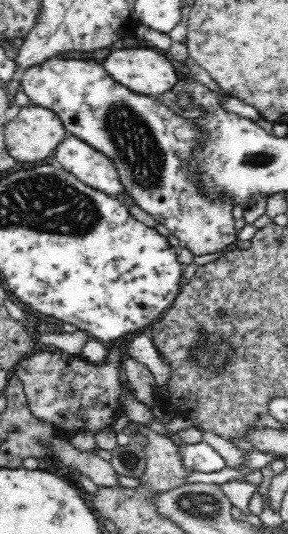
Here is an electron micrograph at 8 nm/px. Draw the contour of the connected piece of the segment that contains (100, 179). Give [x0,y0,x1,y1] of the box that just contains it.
[53,134,125,192]

